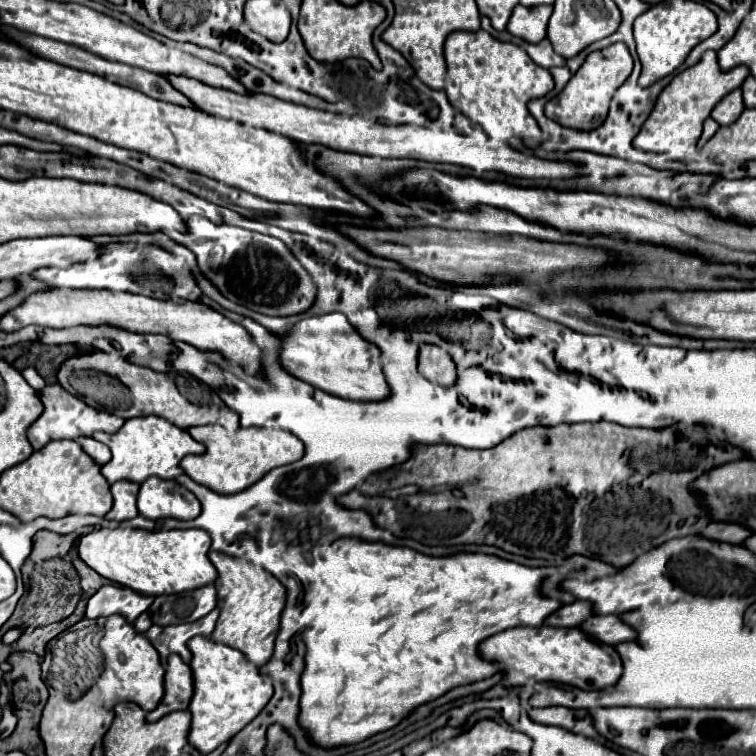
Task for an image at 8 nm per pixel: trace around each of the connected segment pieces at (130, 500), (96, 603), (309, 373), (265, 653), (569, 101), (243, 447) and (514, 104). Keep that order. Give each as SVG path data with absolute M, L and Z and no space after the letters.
M121 480L117 484L111 486L111 494L113 494L113 508L105 514L107 520L131 520L135 516L139 516L137 512L137 492L139 492L139 484Z
M101 586L87 602L85 618L105 618L111 614L123 616L129 624L149 608L151 596L143 596L123 586Z
M331 312L315 318L297 322L287 336L281 338L281 362L287 372L293 376L341 398L349 400L385 400L391 394L391 388L385 380L381 368L381 350L361 338L361 334L349 324L341 312Z
M209 552L209 558L219 572L215 580L219 618L209 638L213 642L221 642L239 650L247 660L261 668L273 654L281 608L285 606L285 588L275 580L275 576L265 572L257 564L249 564L247 560L237 560L225 556L223 552Z
M617 42L617 44L611 44L603 50L591 52L585 58L583 66L571 76L571 80L567 82L563 92L547 102L545 116L555 120L561 126L575 128L575 130L597 128L609 112L609 102L611 102L615 90L627 80L631 70L633 70L633 58L623 42Z
M197 426L189 428L189 434L205 444L205 454L201 456L185 456L181 460L181 468L187 476L191 476L197 484L207 486L217 494L235 494L257 480L261 480L269 470L291 464L303 456L303 442L287 430L271 430L271 428L237 428L235 432L225 430L223 426Z
M485 30L449 34L445 40L445 60L445 92L457 110L479 124L489 136L505 138L513 146L531 150L539 142L541 130L529 114L527 104L553 90L555 84L549 70L537 66L519 46L499 42Z

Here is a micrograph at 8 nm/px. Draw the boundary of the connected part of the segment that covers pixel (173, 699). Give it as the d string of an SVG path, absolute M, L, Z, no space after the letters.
M169 656L163 686L165 694L159 706L147 712L147 722L157 722L165 714L175 710L187 710L189 706L189 700L193 696L193 676L191 668L183 660L179 660L179 656Z

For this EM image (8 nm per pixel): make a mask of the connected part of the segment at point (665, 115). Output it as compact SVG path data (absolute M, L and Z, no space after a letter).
M713 50L705 52L705 56L699 60L697 66L679 72L671 80L671 84L659 94L653 112L641 126L637 138L633 138L633 146L643 152L671 154L671 156L685 156L695 152L699 148L699 138L701 138L705 118L709 118L715 104L731 90L739 88L747 76L749 70L745 66L737 66L729 72L719 70L715 52Z

